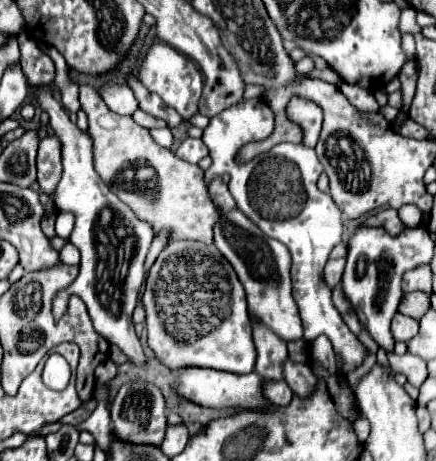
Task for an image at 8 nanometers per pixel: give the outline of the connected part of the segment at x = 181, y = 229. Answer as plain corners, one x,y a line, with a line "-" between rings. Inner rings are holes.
89,85
79,87
81,109
89,117
89,133
93,137
93,159
95,171
105,181
105,185
125,203
131,211
145,223
153,227
153,233
169,231
169,243
181,239
201,241
205,245
213,243
213,227
219,221
219,209
211,201
207,193
207,185
203,179
203,169
199,165
191,165
181,161
173,151
155,143
151,133
137,125
133,117
123,117
113,113
105,101
93,91
-
139,165
149,165
155,169
155,177
147,183
135,183
133,179
125,179
127,169
135,169

